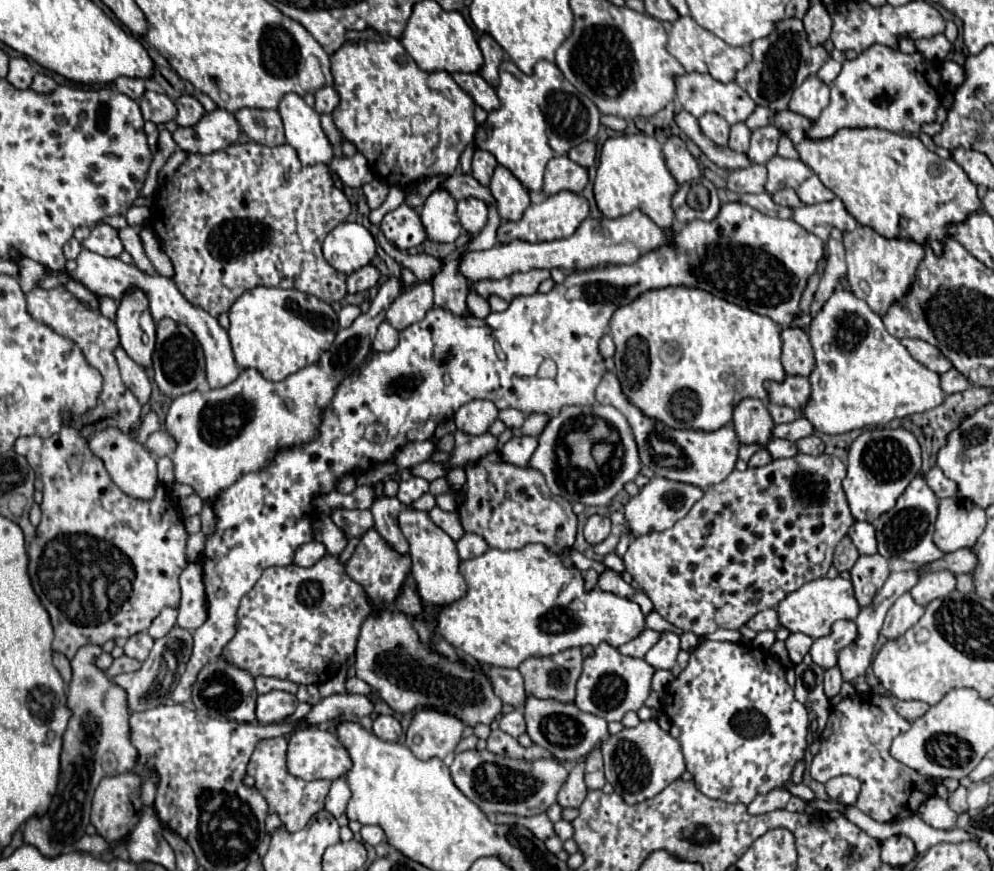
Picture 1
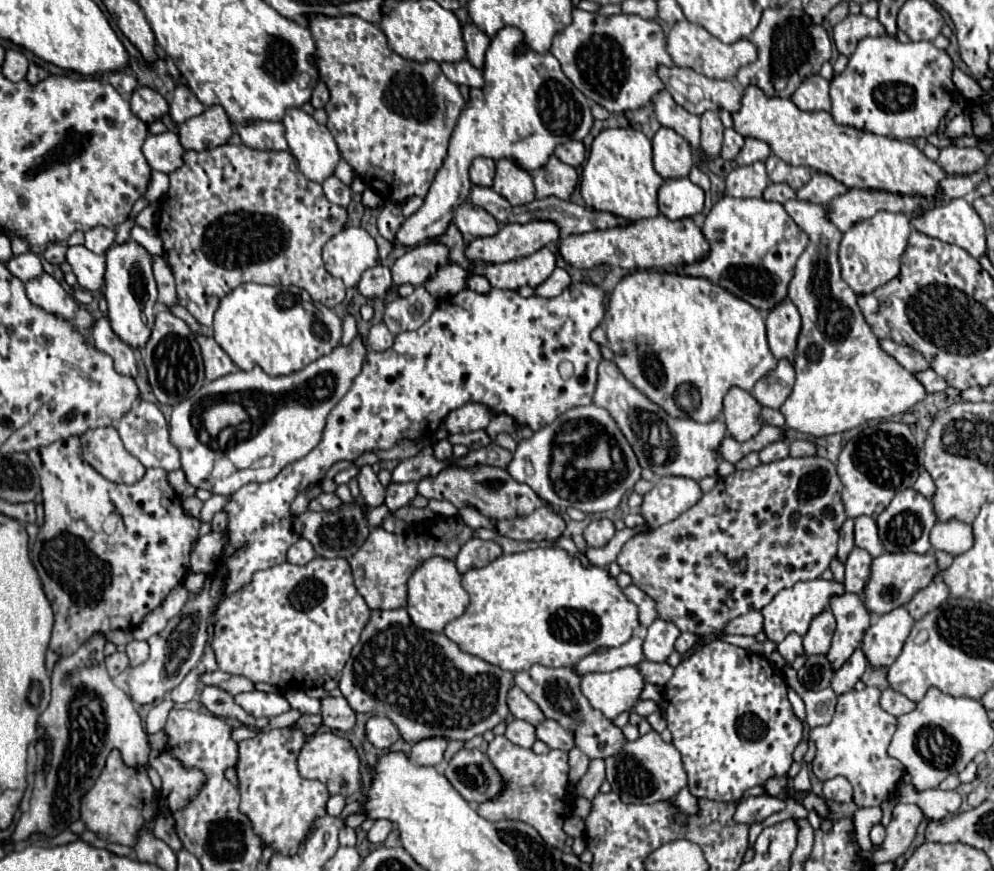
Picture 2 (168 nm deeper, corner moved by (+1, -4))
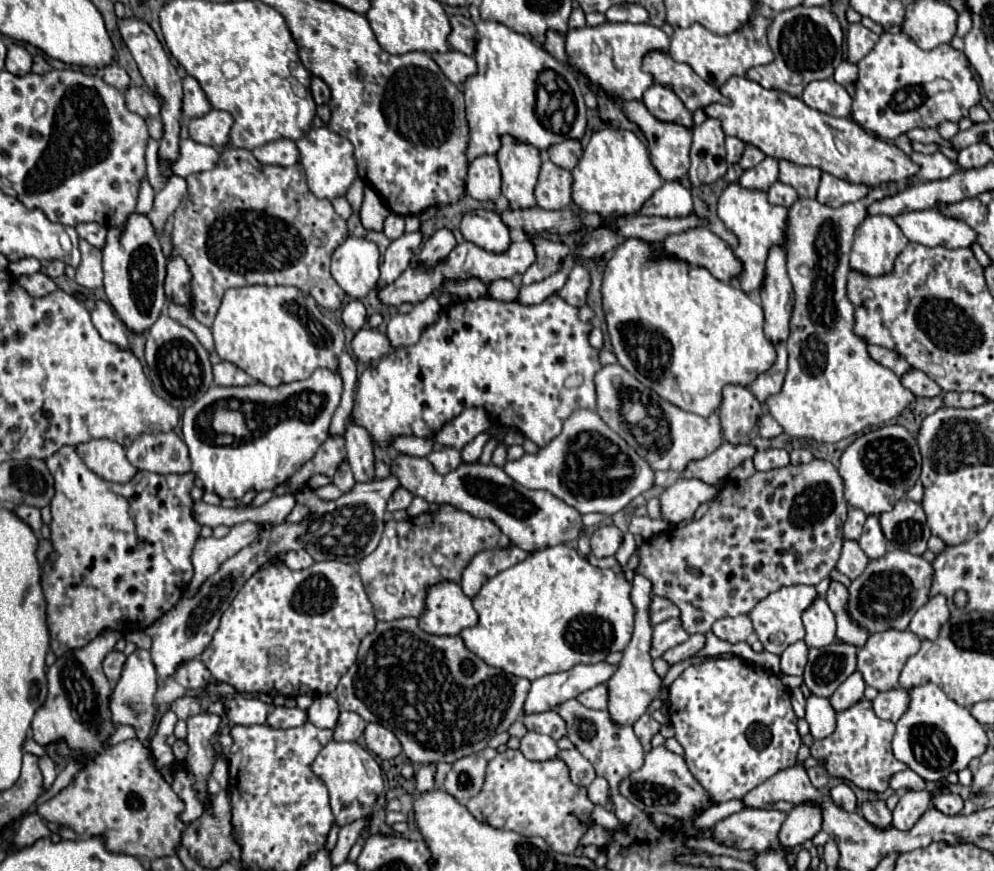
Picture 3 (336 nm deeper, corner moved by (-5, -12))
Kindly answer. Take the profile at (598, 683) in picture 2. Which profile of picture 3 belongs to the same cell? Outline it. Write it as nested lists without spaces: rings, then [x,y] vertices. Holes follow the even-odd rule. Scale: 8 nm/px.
[[[606,683],[596,685],[594,689],[580,693],[576,699],[588,709],[606,709],[608,707],[608,687],[606,687]]]

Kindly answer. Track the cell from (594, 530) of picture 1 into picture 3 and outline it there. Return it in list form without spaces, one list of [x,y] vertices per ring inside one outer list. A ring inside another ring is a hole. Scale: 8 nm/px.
[[[606,525],[606,527],[600,527],[592,533],[590,537],[592,541],[592,553],[602,559],[602,557],[610,557],[610,555],[616,555],[620,543],[622,543],[622,531],[614,525]]]

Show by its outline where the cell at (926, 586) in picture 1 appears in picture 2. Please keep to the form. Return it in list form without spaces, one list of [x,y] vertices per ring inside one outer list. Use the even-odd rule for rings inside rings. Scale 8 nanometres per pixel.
[[[932,581],[926,589],[920,589],[912,597],[912,601],[906,605],[906,609],[914,619],[922,619],[926,613],[940,607],[946,599],[948,599],[946,585],[942,585],[942,581]]]

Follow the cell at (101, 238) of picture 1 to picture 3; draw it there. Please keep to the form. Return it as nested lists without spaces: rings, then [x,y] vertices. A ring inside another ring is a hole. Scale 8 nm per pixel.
[[[80,223],[80,225],[76,225],[76,231],[78,231],[80,239],[86,239],[92,247],[96,247],[96,249],[104,247],[106,233],[108,233],[104,225],[98,225],[98,223]]]

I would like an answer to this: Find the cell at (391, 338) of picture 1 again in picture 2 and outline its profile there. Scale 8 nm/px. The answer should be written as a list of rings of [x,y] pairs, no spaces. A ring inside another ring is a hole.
[[[378,323],[378,325],[370,327],[368,337],[366,337],[366,347],[368,349],[382,351],[382,349],[388,349],[392,343],[394,343],[394,335],[386,329],[384,323]]]

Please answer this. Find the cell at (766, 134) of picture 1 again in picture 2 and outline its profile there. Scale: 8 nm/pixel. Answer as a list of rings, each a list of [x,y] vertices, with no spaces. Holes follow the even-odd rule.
[[[748,137],[744,147],[740,149],[740,153],[736,157],[736,163],[738,165],[750,165],[754,161],[766,161],[768,155],[770,155],[770,147],[764,141]]]

